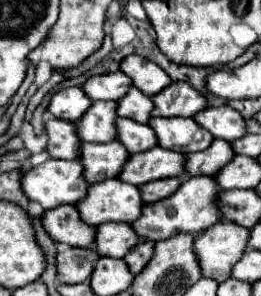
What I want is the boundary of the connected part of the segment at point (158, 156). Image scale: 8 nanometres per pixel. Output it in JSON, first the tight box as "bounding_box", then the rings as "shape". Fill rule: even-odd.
{"bounding_box":[118,147,184,185],"shape":[[[152,147],[148,151],[130,155],[118,179],[130,185],[140,185],[180,175],[184,175],[184,155],[176,151],[164,151],[162,147]]]}

